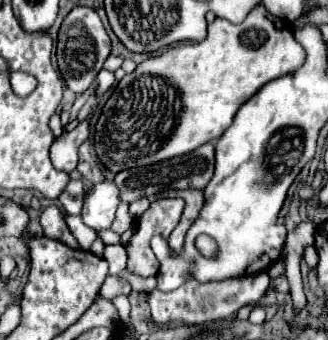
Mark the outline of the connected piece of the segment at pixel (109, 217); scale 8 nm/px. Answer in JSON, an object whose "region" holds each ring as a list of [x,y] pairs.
{"region":[[[112,181],[96,183],[84,199],[82,219],[94,231],[108,229],[114,221],[114,213],[120,203],[120,191]]]}

